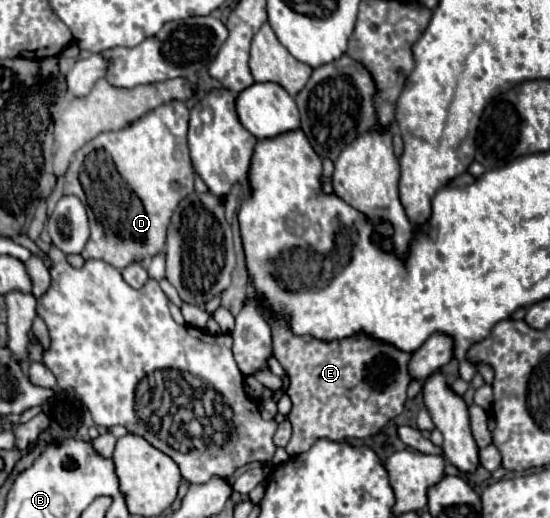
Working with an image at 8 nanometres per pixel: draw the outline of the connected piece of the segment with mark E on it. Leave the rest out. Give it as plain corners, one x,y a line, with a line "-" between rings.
262,298
256,310
272,330
272,352
288,376
286,394
292,400
292,410
288,414
292,422
292,438
286,446
288,456
308,452
320,438
330,442
364,440
402,414
406,388
412,382
408,370
410,352
398,350
394,344
364,332
330,342
312,336
298,338
288,326
290,318
264,306

